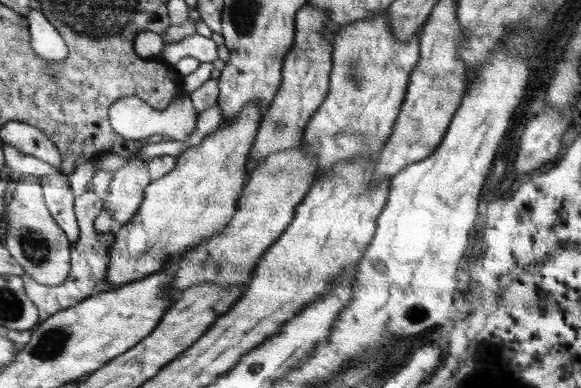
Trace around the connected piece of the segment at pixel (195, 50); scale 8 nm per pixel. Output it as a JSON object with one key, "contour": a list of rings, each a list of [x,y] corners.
{"contour":[[[200,34],[188,35],[184,39],[173,41],[166,44],[164,48],[164,64],[178,63],[180,58],[188,57],[189,55],[195,57],[200,62],[213,62],[220,59],[217,52],[217,45],[211,37],[204,37]]]}

